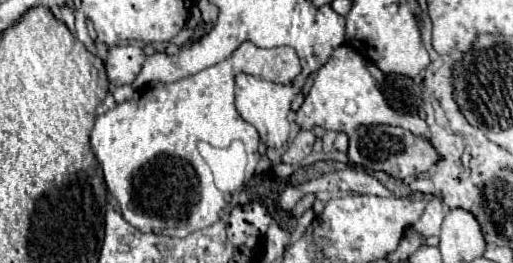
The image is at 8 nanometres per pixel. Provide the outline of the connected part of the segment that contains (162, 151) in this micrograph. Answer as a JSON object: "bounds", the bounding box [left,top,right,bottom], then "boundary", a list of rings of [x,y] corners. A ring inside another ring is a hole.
{"bounds":[90,43,301,237],"boundary":[[[245,43],[227,61],[175,83],[149,83],[137,89],[131,101],[95,119],[90,143],[103,167],[105,185],[117,199],[125,221],[141,233],[187,237],[197,229],[213,225],[235,207],[237,195],[227,189],[231,173],[253,177],[259,161],[259,135],[233,109],[233,81],[237,73],[260,75],[268,81],[289,85],[301,73],[301,65],[291,47],[257,49],[253,43]],[[209,163],[217,163],[219,169],[211,169]],[[219,175],[229,181],[217,181]]]}

